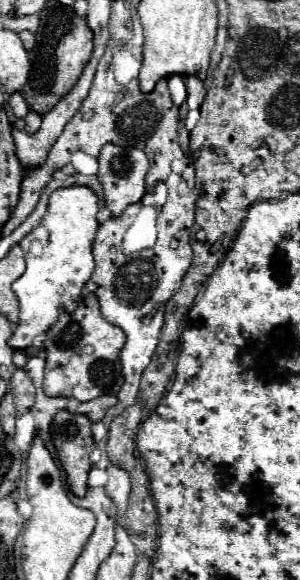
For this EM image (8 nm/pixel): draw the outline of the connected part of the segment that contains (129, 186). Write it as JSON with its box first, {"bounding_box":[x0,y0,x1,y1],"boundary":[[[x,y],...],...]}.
{"bounding_box":[98,143,150,217],"boundary":[[[112,143],[102,147],[102,151],[98,155],[98,181],[104,187],[104,201],[112,213],[112,217],[120,217],[128,205],[142,201],[142,195],[146,193],[144,177],[146,177],[148,167],[150,167],[148,159],[146,159],[144,151],[140,151],[140,149],[124,149],[124,147],[118,147]]]}

